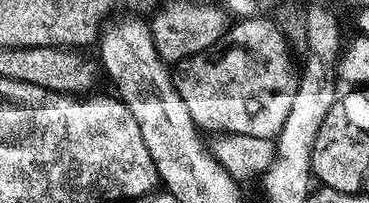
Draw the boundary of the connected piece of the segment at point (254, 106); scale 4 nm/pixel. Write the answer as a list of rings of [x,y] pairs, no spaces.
[[[271,17],[242,18],[232,25],[210,48],[185,58],[175,67],[176,91],[178,96],[182,96],[182,104],[186,104],[186,109],[201,131],[234,132],[242,136],[275,139],[293,107],[297,88],[298,74],[296,70],[292,71],[292,62],[288,59],[290,47]]]

